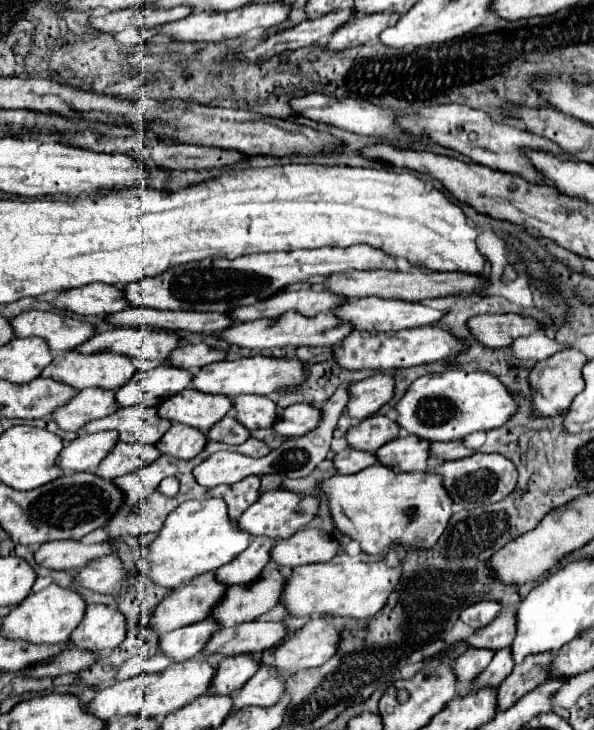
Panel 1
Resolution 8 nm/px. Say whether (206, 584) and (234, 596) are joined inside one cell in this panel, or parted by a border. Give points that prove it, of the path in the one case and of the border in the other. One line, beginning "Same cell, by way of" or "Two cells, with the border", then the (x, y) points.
Two cells, with the border (208, 618), (209, 613), (217, 604), (217, 601), (220, 601), (221, 597), (225, 594), (227, 587)

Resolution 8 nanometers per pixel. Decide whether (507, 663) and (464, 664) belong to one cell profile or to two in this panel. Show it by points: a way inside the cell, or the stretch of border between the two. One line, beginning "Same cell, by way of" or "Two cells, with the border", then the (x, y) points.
Two cells, with the border (459, 683), (468, 683), (473, 681), (475, 677), (478, 677), (481, 671), (484, 671), (485, 667), (493, 660), (495, 652)

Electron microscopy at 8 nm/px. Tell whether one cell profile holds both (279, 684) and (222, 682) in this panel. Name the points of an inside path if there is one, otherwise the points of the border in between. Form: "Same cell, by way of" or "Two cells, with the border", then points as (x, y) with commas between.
Two cells, with the border (232, 695), (234, 692), (241, 690), (241, 687), (257, 673), (260, 666)

